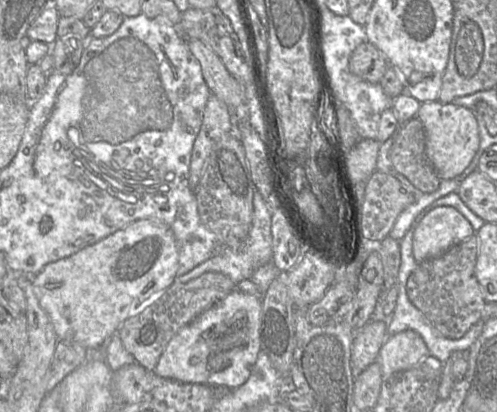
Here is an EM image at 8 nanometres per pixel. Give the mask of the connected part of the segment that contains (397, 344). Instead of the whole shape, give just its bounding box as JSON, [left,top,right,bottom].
[378,330,428,381]

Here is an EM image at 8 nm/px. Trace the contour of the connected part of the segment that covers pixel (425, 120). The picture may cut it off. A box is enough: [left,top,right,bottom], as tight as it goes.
[417,101,479,180]

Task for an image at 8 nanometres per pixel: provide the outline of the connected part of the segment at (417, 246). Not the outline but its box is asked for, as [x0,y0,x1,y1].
[412,206,476,264]

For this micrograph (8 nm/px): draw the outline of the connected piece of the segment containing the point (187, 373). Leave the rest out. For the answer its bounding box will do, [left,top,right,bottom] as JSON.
[153,288,261,388]

